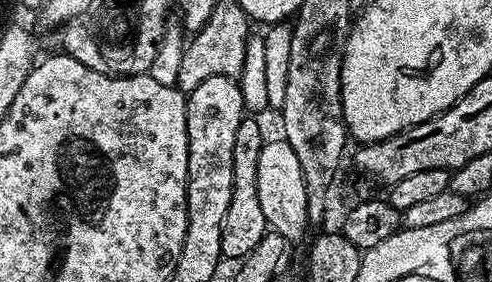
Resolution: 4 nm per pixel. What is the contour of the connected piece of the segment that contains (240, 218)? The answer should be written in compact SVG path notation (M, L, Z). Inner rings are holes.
M254 116L243 117L240 128L236 128L236 141L232 147L232 200L228 204L228 216L224 216L220 248L223 258L248 257L268 231L264 211L260 209L260 195L256 193L256 168L264 135L259 119Z

